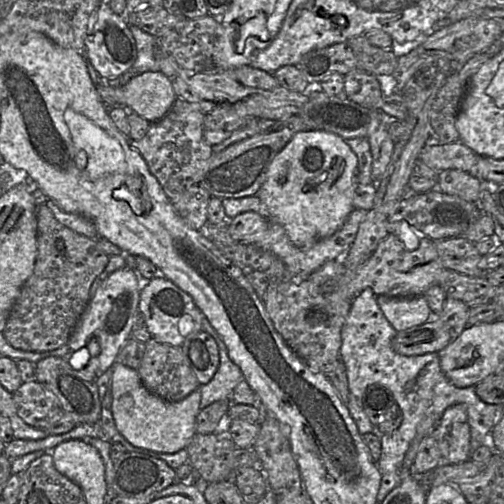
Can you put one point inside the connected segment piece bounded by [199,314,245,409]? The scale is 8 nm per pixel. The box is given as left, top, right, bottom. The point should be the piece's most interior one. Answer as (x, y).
(228, 375)

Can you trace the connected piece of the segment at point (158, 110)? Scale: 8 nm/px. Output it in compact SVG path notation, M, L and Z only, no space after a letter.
M161 71L137 75L121 89L126 109L150 123L161 120L177 99L171 81Z

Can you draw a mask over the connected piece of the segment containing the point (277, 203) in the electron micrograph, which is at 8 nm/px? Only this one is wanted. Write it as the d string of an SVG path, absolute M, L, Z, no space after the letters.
M306 130L296 133L287 145L275 156L256 196L258 196L262 203L266 205L270 215L277 221L277 223L285 229L289 239L296 247L310 248L317 241L333 235L341 228L349 214L354 210L353 197L358 184L358 158L346 143L345 139L327 131Z

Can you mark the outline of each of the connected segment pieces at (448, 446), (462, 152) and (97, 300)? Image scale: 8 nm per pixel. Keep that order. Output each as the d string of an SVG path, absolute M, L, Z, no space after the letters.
M463 404L448 407L430 436L437 441L442 463L456 464L469 460L472 451L466 407Z
M458 141L449 144L426 145L419 155L419 160L437 172L445 169L469 172L480 157L483 156Z
M127 266L114 271L90 299L72 332L67 343L72 352L87 347L92 339L98 342L100 347L98 376L115 364L120 349L131 337L135 316L139 310L141 290L142 281L137 271Z

